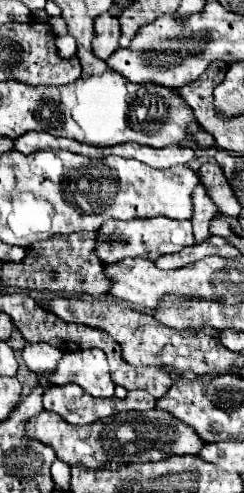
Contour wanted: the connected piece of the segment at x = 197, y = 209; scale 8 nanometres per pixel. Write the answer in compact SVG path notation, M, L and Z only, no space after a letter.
M198 184L192 192L192 206L194 206L194 214L192 214L194 238L196 238L196 244L202 244L212 236L210 234L210 222L212 222L212 218L216 218L220 214L220 210L210 200L210 196L202 184Z

